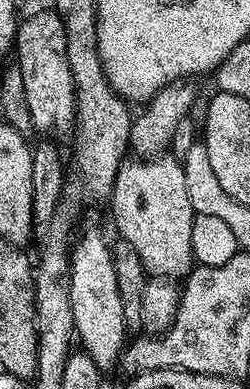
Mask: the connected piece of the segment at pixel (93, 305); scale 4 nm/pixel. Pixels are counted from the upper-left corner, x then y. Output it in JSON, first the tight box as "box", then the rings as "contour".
{"box":[67,228,129,370],"contour":[[[87,228],[83,232],[83,237],[79,241],[74,241],[69,252],[69,265],[71,273],[67,278],[67,289],[69,290],[69,302],[73,310],[73,322],[75,323],[75,336],[81,343],[82,351],[89,354],[96,367],[100,370],[111,368],[120,361],[125,339],[123,331],[129,328],[128,322],[124,319],[123,302],[121,294],[118,292],[117,278],[114,274],[113,262],[111,258],[110,243],[103,241],[103,236],[95,228]]]}

